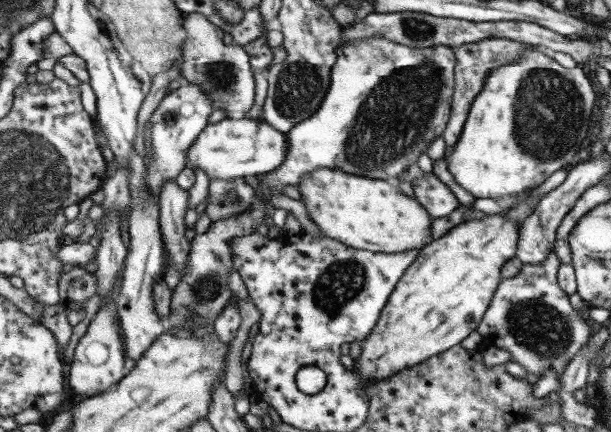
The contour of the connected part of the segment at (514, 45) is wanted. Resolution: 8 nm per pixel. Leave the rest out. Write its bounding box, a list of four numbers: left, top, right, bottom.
[441,37,529,155]

